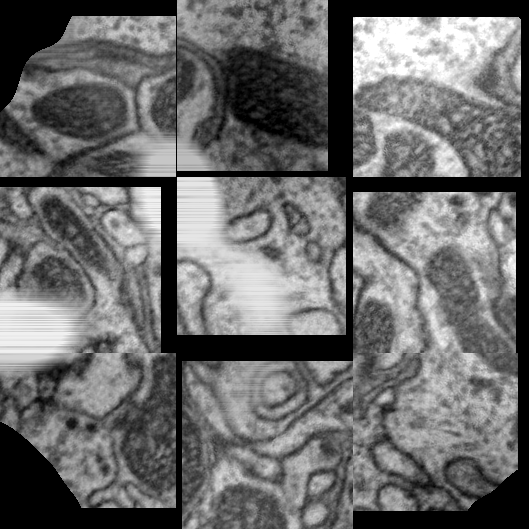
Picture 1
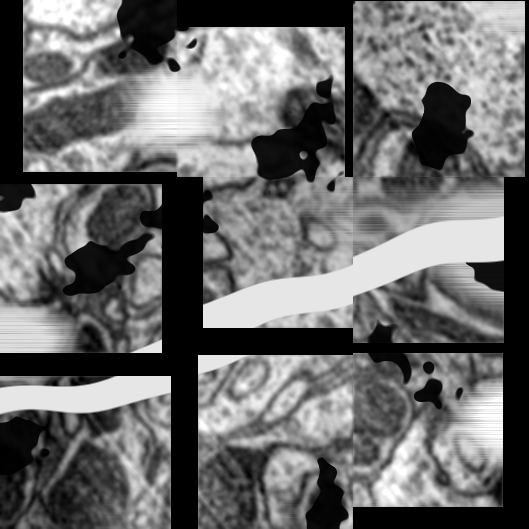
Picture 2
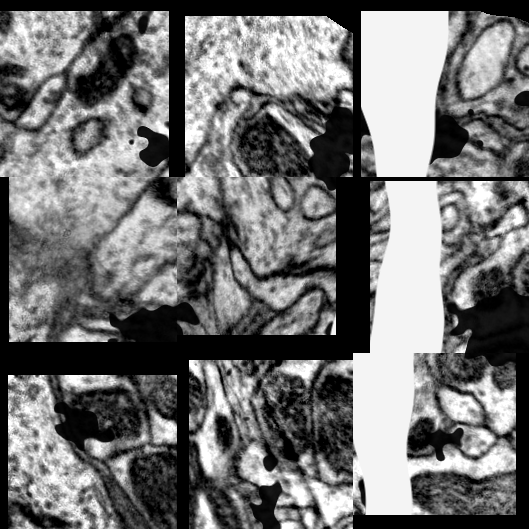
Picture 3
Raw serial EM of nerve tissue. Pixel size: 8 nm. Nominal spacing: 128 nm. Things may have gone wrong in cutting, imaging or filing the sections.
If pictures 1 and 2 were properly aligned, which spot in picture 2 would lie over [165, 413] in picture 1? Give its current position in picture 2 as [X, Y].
[233, 472]

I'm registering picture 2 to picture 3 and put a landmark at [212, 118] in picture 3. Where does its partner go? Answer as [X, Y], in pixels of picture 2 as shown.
[143, 149]

